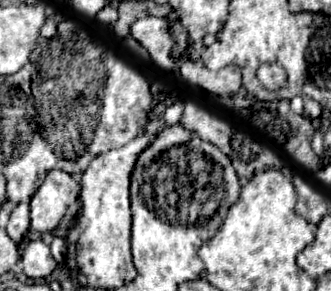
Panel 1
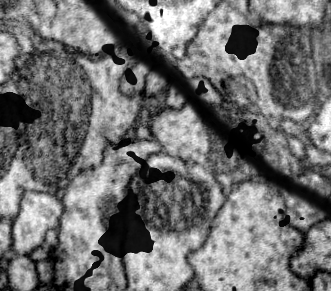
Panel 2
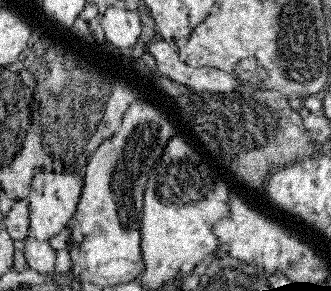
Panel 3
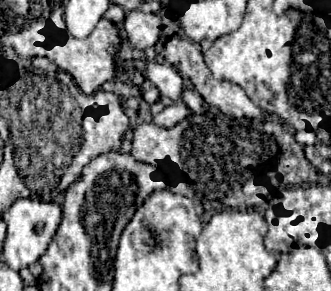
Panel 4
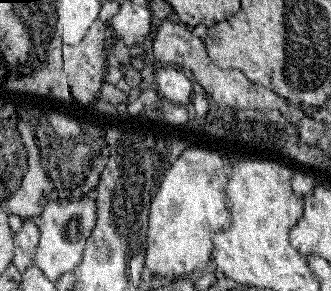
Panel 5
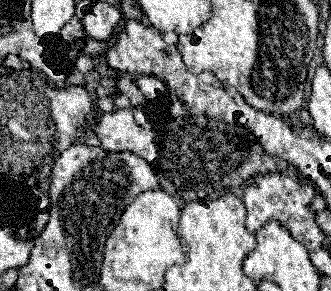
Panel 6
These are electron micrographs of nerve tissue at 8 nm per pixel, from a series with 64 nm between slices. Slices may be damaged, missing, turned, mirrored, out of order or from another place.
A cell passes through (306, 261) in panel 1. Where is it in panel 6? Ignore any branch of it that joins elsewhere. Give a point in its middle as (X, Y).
(278, 258)

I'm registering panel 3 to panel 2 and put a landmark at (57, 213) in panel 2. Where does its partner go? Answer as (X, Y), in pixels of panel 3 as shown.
(74, 199)

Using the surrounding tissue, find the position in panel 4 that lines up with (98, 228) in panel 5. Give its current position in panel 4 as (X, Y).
(66, 225)

